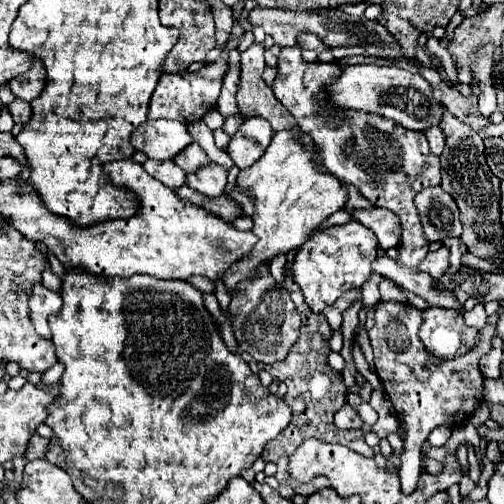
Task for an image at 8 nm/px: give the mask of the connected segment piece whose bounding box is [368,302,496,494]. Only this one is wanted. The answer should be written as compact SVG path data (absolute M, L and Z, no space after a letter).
M380 302L376 306L374 320L376 322L368 330L368 336L374 348L376 374L384 382L384 392L392 400L392 406L404 430L404 454L398 478L402 484L402 494L412 494L416 490L420 472L424 470L420 452L428 434L440 426L452 428L466 422L474 414L474 410L482 406L486 378L480 370L480 358L492 350L496 326L486 324L484 330L480 330L476 348L468 354L442 360L424 350L418 338L422 312L416 306L408 306L402 302Z

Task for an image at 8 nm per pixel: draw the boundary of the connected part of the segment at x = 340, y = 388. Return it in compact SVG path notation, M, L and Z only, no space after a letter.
M286 276L282 286L290 292L290 298L298 310L298 314L302 316L302 334L298 338L298 342L292 346L290 354L286 356L284 362L280 362L278 366L266 366L266 370L276 376L278 380L282 380L288 388L288 392L284 394L284 404L292 410L292 420L288 424L286 430L282 430L272 442L268 442L262 450L262 458L264 460L272 460L278 464L278 472L276 478L282 484L294 484L294 480L288 476L288 462L290 462L290 454L302 444L302 440L308 438L316 438L320 442L330 442L330 444L342 444L352 448L354 452L362 454L362 456L370 456L374 458L374 450L364 442L364 434L362 430L336 430L332 424L332 418L336 414L336 410L340 410L346 402L346 388L342 382L342 374L332 370L326 362L328 354L330 354L330 334L332 328L328 326L326 318L322 318L322 314L314 314L304 298L302 298L302 290L294 284L292 276Z

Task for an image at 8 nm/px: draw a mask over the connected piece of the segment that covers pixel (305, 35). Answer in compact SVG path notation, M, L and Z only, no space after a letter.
M302 32L302 34L298 36L298 46L316 50L316 48L322 48L324 44L322 44L322 40L320 40L318 36L314 36L314 34L310 34L310 32Z

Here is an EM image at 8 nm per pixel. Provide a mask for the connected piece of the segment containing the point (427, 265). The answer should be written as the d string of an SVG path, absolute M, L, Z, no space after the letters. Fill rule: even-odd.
M450 252L428 254L428 256L426 256L426 260L424 260L424 264L422 264L422 270L430 272L432 276L436 276L436 278L438 278L438 276L442 276L442 274L448 270L448 266L450 266L448 258L450 258Z

